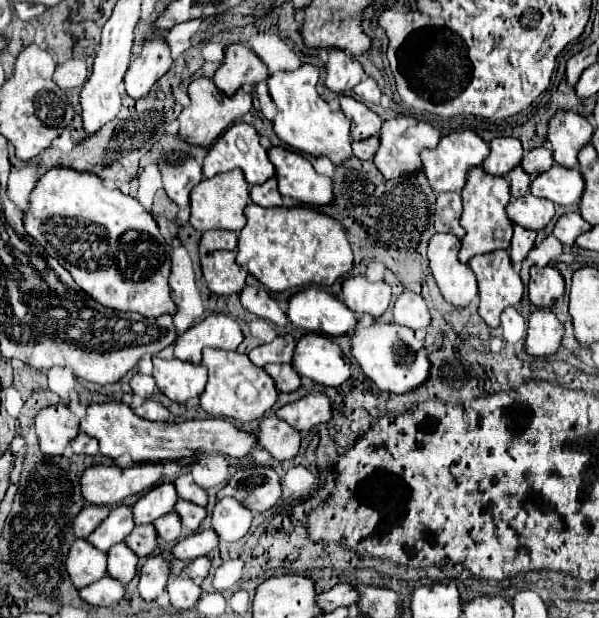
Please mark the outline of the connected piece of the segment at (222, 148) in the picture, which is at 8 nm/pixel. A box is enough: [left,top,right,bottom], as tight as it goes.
[203,124,275,186]

